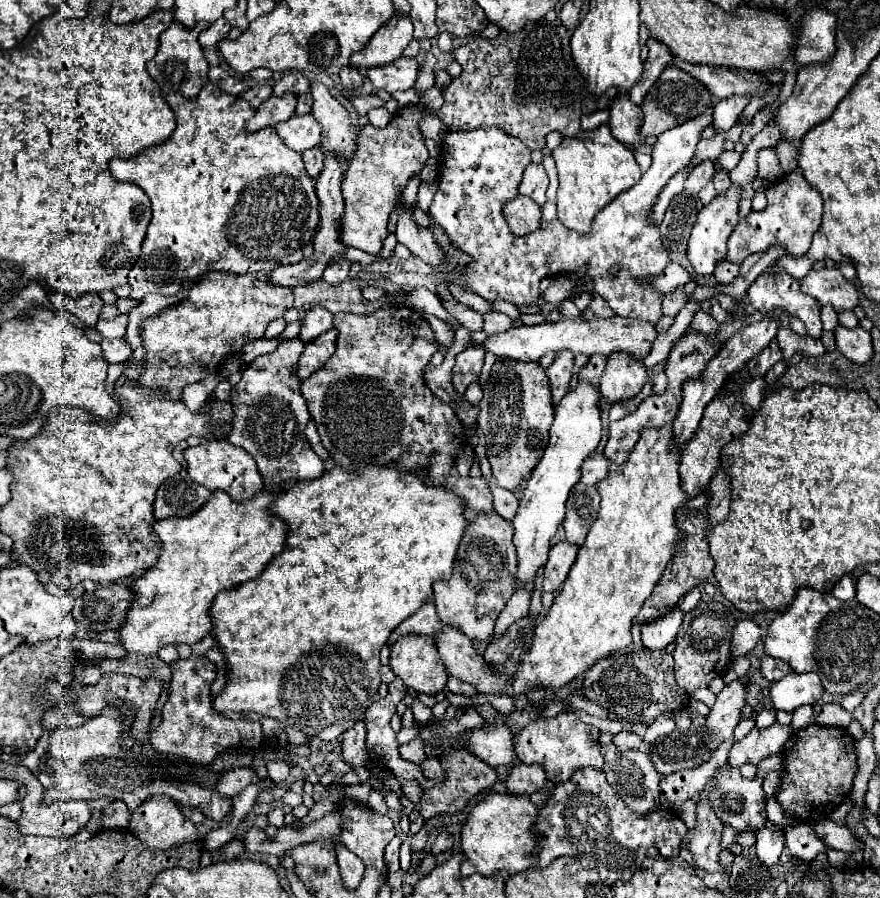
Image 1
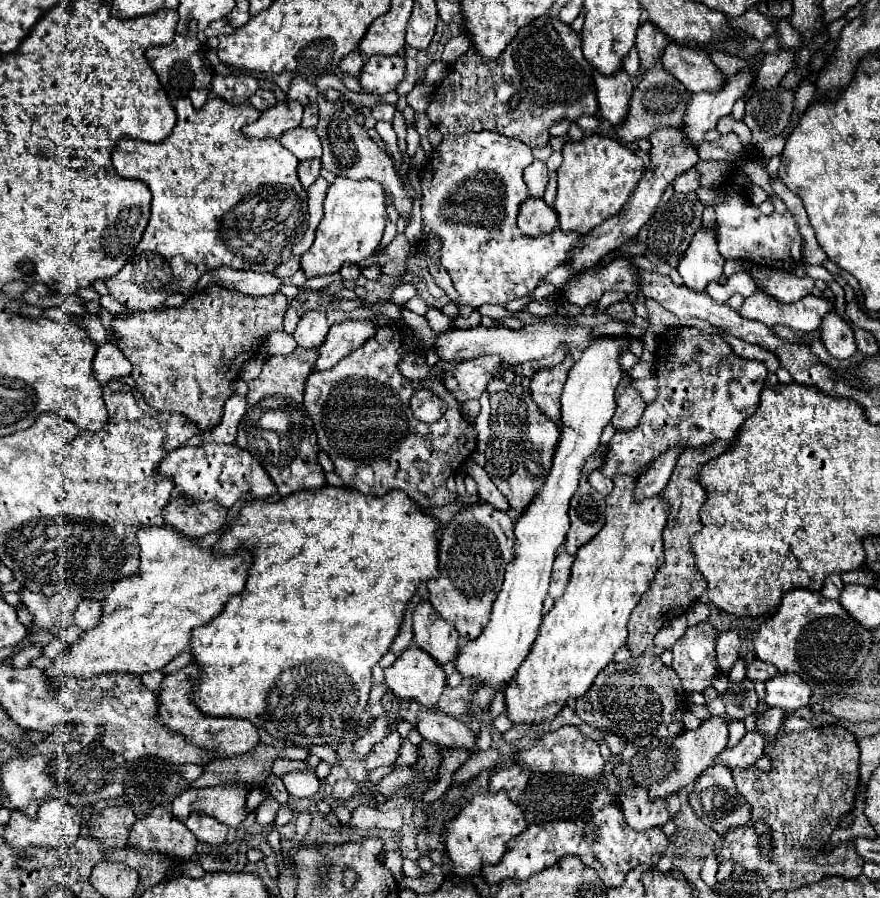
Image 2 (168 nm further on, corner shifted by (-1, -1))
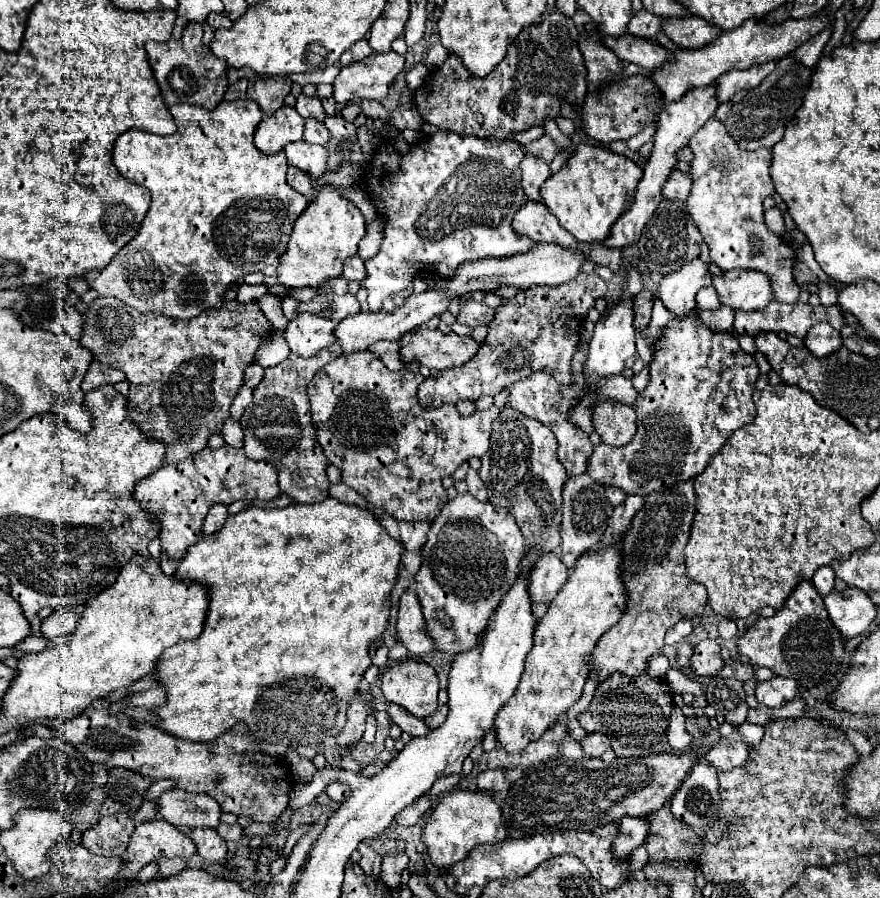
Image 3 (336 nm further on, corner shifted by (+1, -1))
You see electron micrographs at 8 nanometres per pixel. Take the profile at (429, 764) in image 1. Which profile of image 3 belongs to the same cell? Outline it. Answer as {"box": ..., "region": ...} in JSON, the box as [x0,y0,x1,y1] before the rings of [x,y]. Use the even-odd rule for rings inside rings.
{"box":[326,781,350,803],"region":[[[334,781],[334,783],[330,783],[330,785],[326,787],[326,793],[328,793],[328,797],[330,797],[332,801],[342,803],[342,801],[346,801],[346,797],[350,795],[350,787],[348,787],[346,783]]]}

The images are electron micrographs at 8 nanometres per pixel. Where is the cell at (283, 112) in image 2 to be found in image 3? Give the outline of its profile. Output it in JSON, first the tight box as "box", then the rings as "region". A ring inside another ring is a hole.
{"box":[254,107,304,155],"region":[[[282,107],[274,117],[264,117],[254,133],[254,145],[266,155],[284,151],[288,143],[300,141],[304,133],[304,119],[294,107]]]}

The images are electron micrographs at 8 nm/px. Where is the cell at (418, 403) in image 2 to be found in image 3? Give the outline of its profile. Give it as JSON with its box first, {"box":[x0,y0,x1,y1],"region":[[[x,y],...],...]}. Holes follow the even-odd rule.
{"box":[418,275,606,407],"region":[[[576,275],[572,281],[558,287],[532,287],[518,291],[516,297],[504,299],[496,309],[488,329],[498,329],[498,347],[482,345],[478,353],[458,369],[436,373],[434,391],[430,391],[430,377],[418,388],[418,399],[424,407],[456,403],[460,399],[476,401],[480,395],[498,395],[514,381],[526,379],[534,371],[552,375],[562,385],[572,385],[572,355],[580,341],[580,329],[594,307],[596,299],[606,295],[606,283],[596,275]]]}

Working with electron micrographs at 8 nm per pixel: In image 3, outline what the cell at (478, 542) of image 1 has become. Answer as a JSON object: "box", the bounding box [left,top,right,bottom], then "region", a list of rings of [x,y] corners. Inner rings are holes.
{"box":[416,493,528,655],"region":[[[470,493],[458,495],[456,499],[448,501],[440,515],[432,521],[432,527],[428,531],[428,541],[422,547],[422,565],[416,573],[416,595],[422,605],[424,621],[426,621],[426,633],[434,641],[434,651],[446,653],[446,655],[458,655],[474,649],[488,625],[490,615],[500,605],[502,597],[510,591],[514,581],[520,573],[520,563],[528,551],[526,539],[522,537],[518,525],[514,525],[514,517],[506,513],[506,509],[498,509],[492,503],[482,503]],[[438,609],[444,609],[452,617],[452,629],[446,629],[442,623],[434,619],[434,613]]]}

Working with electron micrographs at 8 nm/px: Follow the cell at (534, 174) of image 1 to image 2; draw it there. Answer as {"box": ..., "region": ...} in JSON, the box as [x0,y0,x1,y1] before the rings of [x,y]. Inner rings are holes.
{"box":[524,161,548,197],"region":[[[534,161],[532,165],[528,165],[528,167],[524,169],[524,181],[526,181],[532,197],[544,197],[544,187],[546,187],[546,183],[548,183],[546,163]]]}

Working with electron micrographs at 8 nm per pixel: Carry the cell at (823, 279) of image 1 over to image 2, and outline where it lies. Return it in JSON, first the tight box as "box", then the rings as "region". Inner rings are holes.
{"box":[746,267,814,303],"region":[[[746,267],[746,271],[752,273],[752,277],[758,281],[758,287],[776,297],[782,303],[800,301],[814,289],[812,277],[796,277],[794,273],[780,271],[780,269],[766,269],[766,267]]]}

